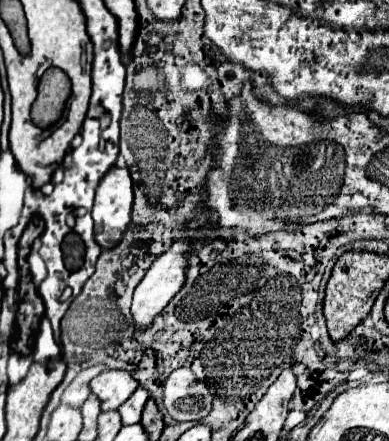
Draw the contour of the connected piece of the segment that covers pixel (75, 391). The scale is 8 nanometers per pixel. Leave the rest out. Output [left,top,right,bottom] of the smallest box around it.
[62,365,108,407]

